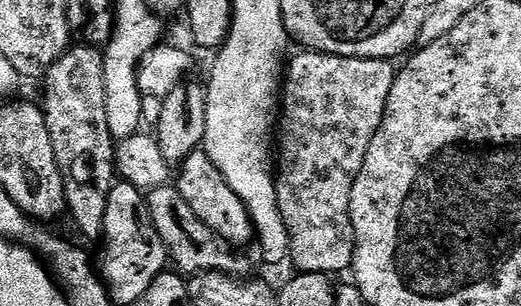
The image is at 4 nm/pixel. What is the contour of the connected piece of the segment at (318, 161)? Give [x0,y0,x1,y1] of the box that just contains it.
[275,51,395,275]

